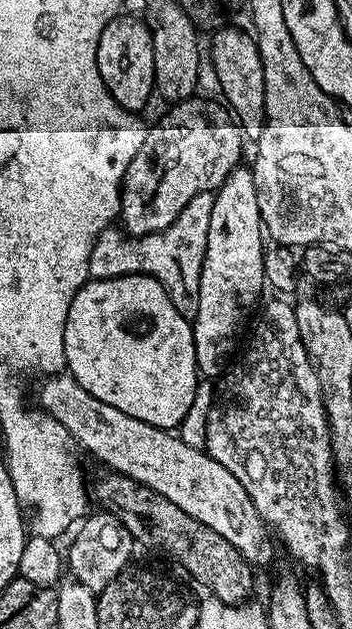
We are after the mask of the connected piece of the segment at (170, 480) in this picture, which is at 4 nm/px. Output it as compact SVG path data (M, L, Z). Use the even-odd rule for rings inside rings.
M68 375L50 376L42 385L45 386L41 389L40 408L51 414L59 423L63 423L70 438L78 446L81 444L91 456L98 457L106 465L106 470L122 473L151 487L151 491L159 491L159 495L171 499L175 507L187 511L191 519L199 519L199 523L211 527L211 531L219 531L219 535L223 535L223 539L227 539L231 547L238 549L248 559L250 565L260 567L272 559L273 545L269 542L270 530L259 515L251 495L247 495L243 483L239 483L239 479L235 479L235 475L231 475L231 471L227 471L223 463L210 457L204 448L196 449L183 443L183 439L176 432L151 427L151 423L143 423L143 419L131 419L131 415L123 415L119 407L111 407L111 403L103 403L103 399L95 399L95 395L83 391L81 384Z

